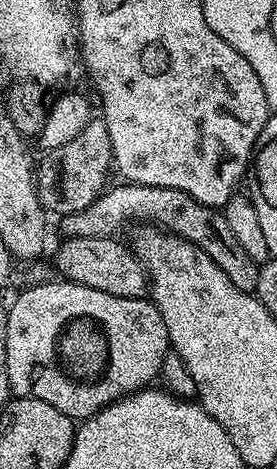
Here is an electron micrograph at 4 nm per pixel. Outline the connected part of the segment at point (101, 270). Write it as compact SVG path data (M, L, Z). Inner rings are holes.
M77 236L64 239L55 254L58 275L75 284L87 285L117 297L142 299L149 290L149 281L144 265L134 251L116 237Z

